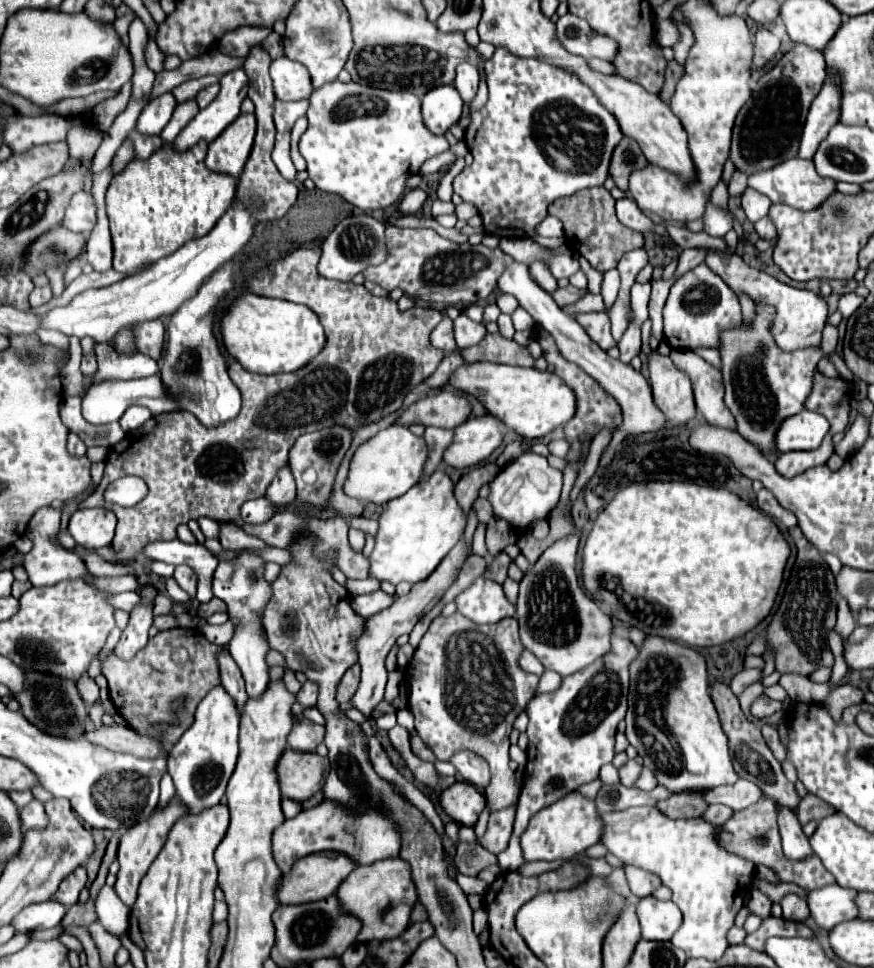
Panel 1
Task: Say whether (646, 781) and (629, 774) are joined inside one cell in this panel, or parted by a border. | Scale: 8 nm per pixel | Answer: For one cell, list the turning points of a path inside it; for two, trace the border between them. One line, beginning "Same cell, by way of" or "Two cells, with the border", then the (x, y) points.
Two cells, with the border (635, 786), (635, 783), (643, 770), (643, 766)

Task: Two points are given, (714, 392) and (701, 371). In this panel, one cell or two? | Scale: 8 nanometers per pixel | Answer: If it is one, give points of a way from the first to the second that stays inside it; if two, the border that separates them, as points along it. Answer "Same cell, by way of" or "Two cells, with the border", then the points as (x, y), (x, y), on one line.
Same cell, by way of (702, 384)

